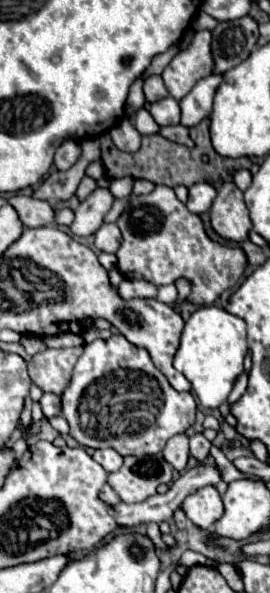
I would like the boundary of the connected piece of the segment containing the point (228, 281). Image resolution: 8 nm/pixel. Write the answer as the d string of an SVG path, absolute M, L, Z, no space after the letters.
M156 186L150 194L146 196L130 196L128 206L124 208L124 212L120 214L120 218L116 220L120 232L122 232L122 244L116 252L118 258L118 270L124 274L124 278L128 280L148 280L156 286L160 284L172 284L176 278L188 278L192 284L192 294L190 294L190 302L200 304L200 306L210 306L226 288L234 286L244 268L246 268L246 256L240 248L222 248L220 244L212 242L206 232L204 232L204 224L202 220L188 212L188 208L178 200L174 188L170 186Z

